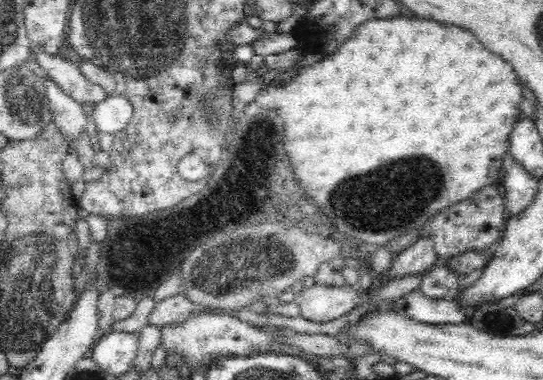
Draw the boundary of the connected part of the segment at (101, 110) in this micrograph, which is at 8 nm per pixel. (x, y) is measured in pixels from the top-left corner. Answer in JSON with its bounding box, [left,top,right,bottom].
[89,93,132,136]

